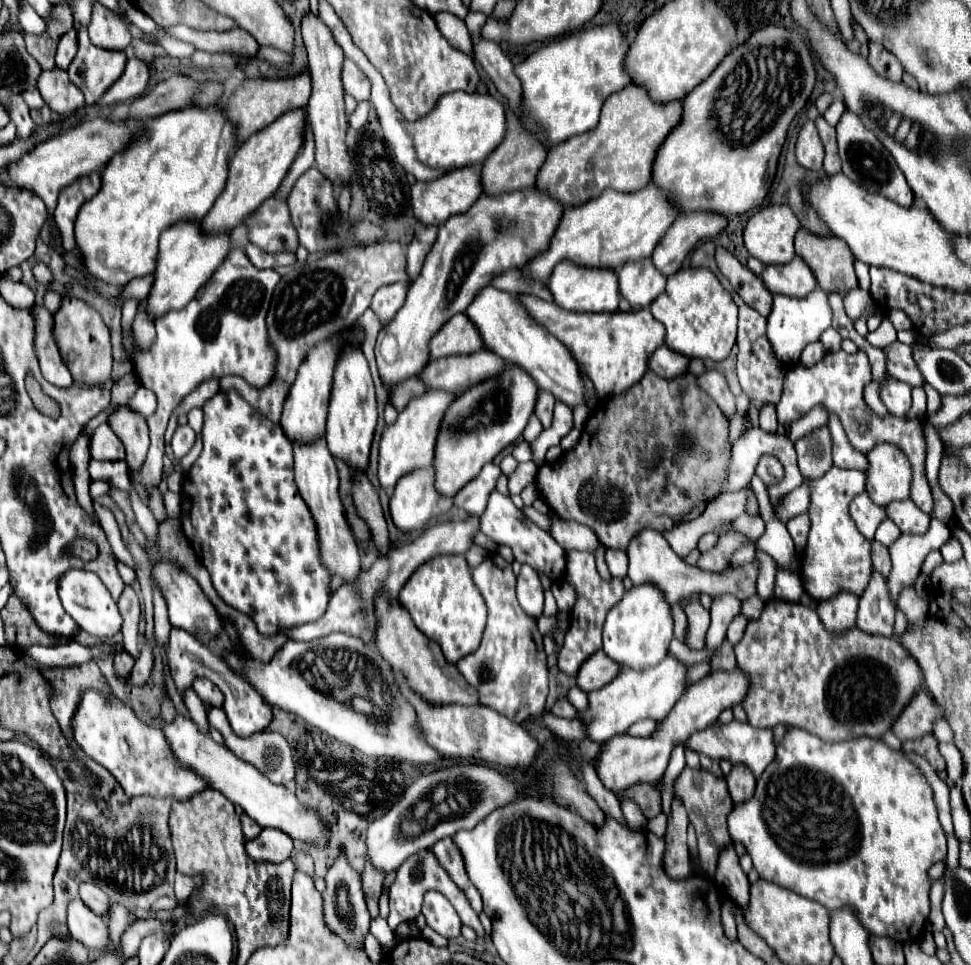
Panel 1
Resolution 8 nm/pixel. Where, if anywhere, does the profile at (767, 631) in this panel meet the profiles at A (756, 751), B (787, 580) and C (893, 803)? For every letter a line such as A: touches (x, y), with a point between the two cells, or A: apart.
A: touches (758, 727)
B: touches (786, 600)
C: touches (833, 740)

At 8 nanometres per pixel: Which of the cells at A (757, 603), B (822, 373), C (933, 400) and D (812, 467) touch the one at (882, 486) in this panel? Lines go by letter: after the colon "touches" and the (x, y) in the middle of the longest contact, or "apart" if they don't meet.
A: apart
B: touches (904, 454)
C: apart
D: apart

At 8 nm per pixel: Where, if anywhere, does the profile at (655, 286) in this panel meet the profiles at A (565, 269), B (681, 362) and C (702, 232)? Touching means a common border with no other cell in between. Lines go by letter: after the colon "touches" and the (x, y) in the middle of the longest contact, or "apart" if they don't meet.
A: touches (617, 284)
B: apart
C: touches (656, 267)

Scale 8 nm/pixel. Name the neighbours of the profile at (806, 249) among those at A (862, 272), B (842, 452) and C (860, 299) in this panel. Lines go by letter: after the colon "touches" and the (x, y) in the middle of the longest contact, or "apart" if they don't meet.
A: touches (855, 272)
B: apart
C: touches (850, 289)

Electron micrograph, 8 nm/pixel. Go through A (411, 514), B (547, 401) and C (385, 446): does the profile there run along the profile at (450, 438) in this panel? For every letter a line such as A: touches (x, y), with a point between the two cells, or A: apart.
A: touches (433, 484)
B: touches (535, 401)
C: touches (437, 431)

